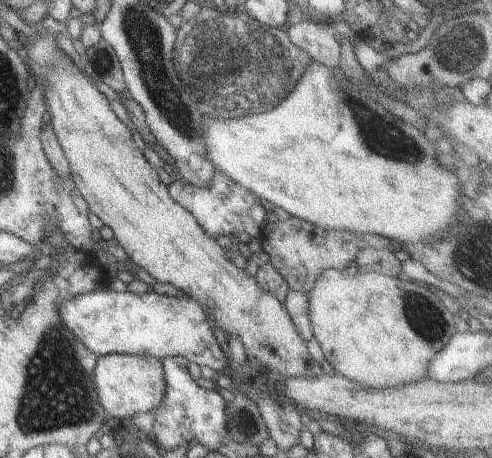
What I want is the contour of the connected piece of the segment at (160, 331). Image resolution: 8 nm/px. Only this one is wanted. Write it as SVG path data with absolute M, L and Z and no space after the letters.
M95 289L57 304L63 326L79 340L89 352L95 354L129 354L155 358L180 356L188 363L196 362L218 373L229 367L219 333L207 319L203 307L193 298L180 298L153 292L133 293Z

